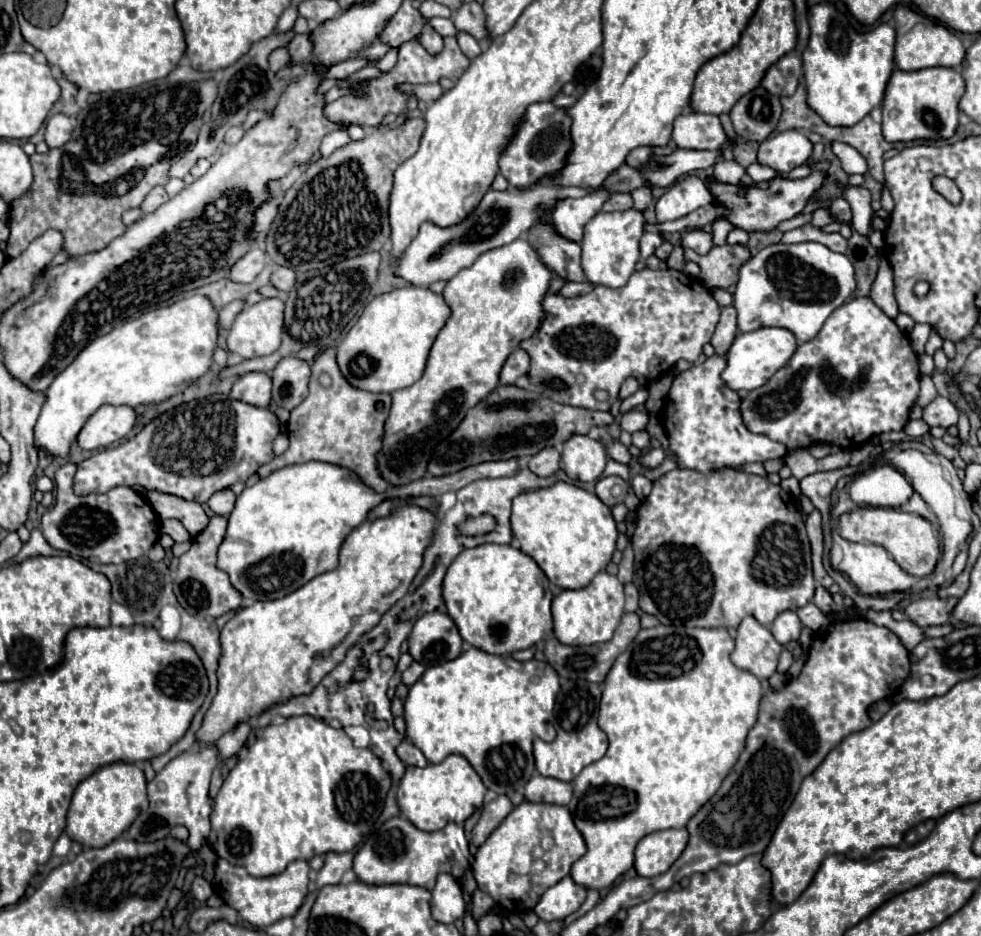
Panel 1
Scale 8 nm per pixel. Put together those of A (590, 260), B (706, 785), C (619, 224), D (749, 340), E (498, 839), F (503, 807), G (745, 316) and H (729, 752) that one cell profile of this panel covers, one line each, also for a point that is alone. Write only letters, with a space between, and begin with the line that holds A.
A C
B H
D
E
F
G

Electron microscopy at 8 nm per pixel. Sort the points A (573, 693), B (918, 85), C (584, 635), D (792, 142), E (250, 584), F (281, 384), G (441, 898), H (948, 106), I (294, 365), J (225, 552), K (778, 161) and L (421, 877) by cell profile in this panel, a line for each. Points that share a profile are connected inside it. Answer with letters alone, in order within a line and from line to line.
A
B H
C
D K
E J
F I
G
L

